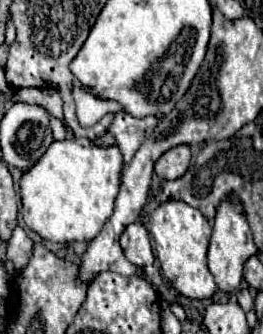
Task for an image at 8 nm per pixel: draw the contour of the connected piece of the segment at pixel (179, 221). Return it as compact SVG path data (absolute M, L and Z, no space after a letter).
M168 200L152 212L150 234L154 238L156 256L160 260L162 274L166 276L166 280L186 298L212 298L212 294L216 292L216 284L206 266L206 250L212 234L208 220L186 202Z

